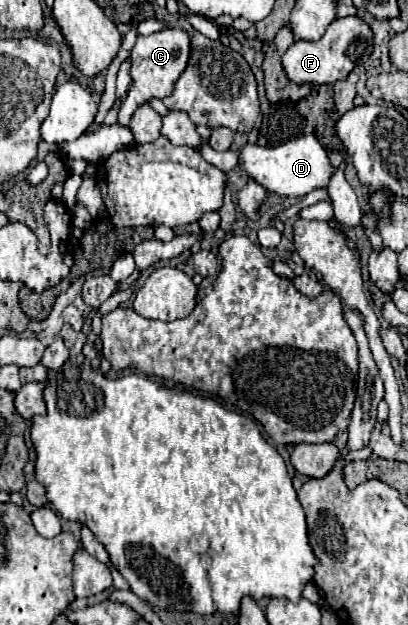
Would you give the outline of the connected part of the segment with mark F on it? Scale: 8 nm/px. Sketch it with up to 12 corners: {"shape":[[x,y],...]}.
{"shape":[[359,16],[337,18],[317,42],[283,56],[295,84],[335,84],[373,52]]}

